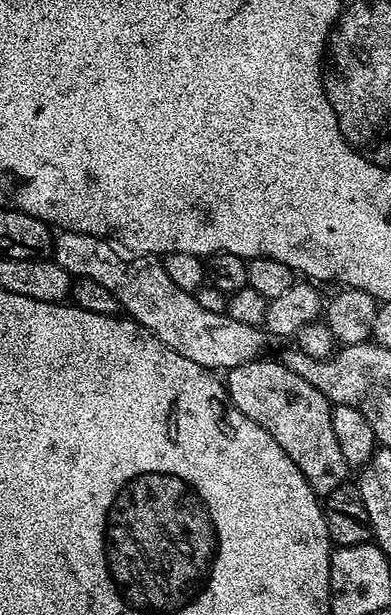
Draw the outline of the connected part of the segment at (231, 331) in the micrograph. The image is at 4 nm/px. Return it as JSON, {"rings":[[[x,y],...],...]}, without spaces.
{"rings":[[[61,231],[56,234],[51,257],[73,279],[95,279],[95,283],[107,287],[118,306],[132,320],[138,321],[164,345],[179,351],[179,355],[187,355],[187,359],[199,363],[204,369],[228,371],[248,361],[256,361],[264,354],[261,353],[267,338],[264,328],[235,323],[228,312],[216,314],[202,308],[194,294],[179,291],[179,287],[171,283],[167,271],[163,271],[160,256],[131,253],[91,233]]]}

